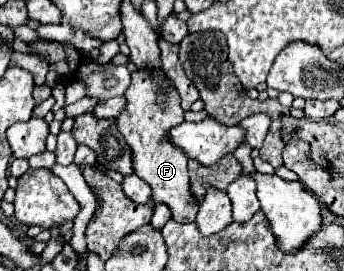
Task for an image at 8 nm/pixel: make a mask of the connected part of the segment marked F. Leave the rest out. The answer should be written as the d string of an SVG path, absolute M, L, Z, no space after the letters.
M145 70L133 72L131 78L133 78L131 86L125 92L127 108L117 118L117 126L133 152L133 170L141 180L145 180L151 186L151 190L153 190L151 204L169 206L173 220L177 220L177 222L195 222L199 202L191 194L191 184L189 184L189 176L187 176L187 156L165 140L165 134L169 132L169 128L183 122L185 112L181 108L179 94L175 90L171 90L167 104L161 110L161 106L157 106L157 102L155 102L159 82L153 76L149 76L149 72L145 72Z

